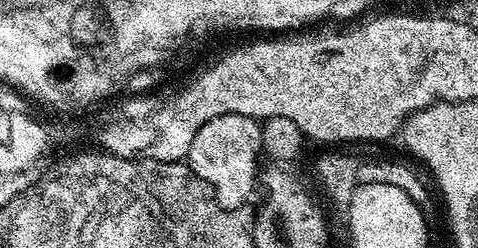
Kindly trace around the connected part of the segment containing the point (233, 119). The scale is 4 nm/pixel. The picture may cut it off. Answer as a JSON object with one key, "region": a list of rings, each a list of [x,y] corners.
{"region":[[[226,114],[222,118],[214,118],[214,122],[206,122],[198,134],[194,134],[194,142],[190,142],[190,150],[186,163],[203,184],[212,190],[216,201],[224,208],[243,208],[252,196],[252,187],[257,187],[256,163],[262,160],[262,124],[242,114]]]}

